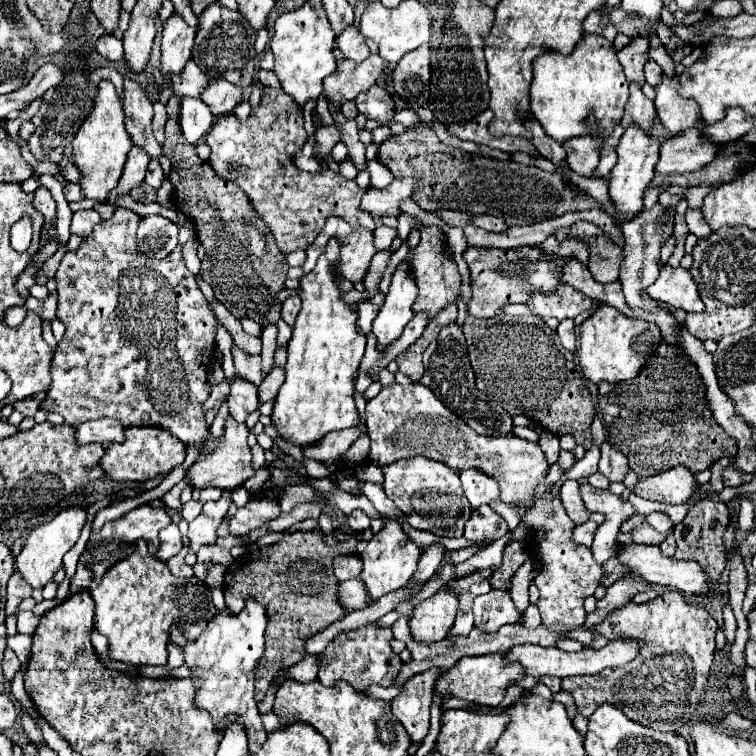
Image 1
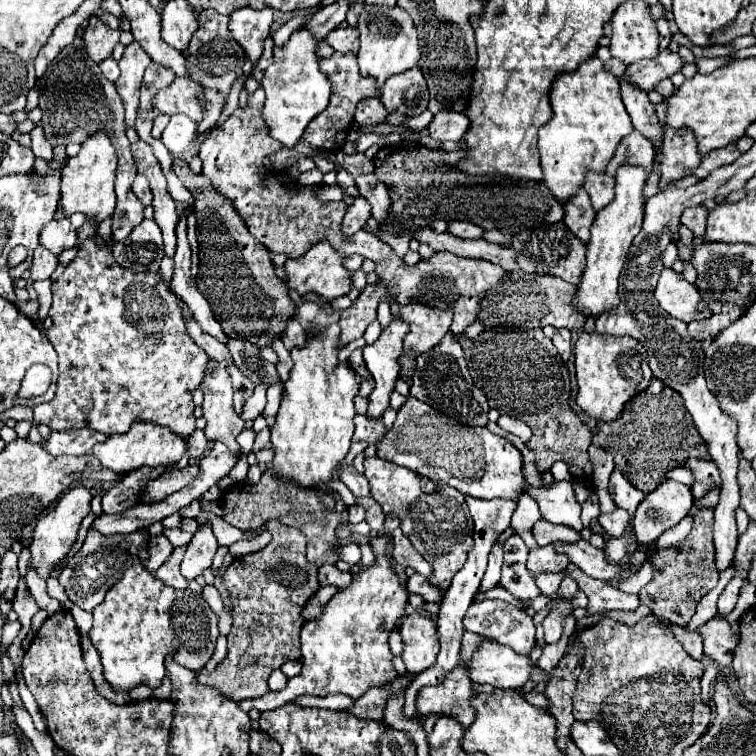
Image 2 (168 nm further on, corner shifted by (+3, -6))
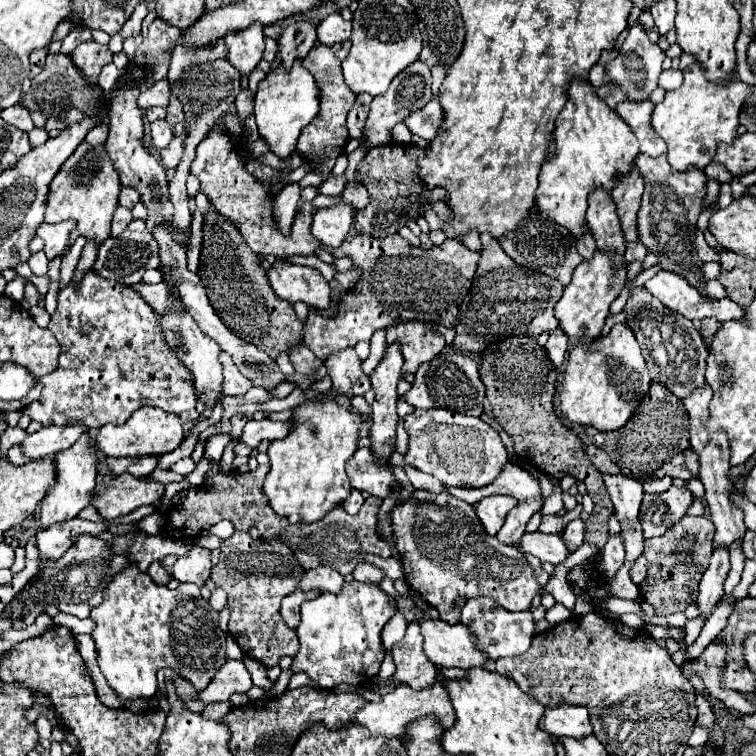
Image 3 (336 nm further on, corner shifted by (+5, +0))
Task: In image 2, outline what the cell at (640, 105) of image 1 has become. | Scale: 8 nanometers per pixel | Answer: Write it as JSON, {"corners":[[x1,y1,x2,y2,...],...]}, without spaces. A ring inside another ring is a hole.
{"corners":[[633,130,617,148,613,160,607,166,607,172,615,176,615,168,619,168,623,162,631,162,633,166,643,166,647,170,647,176,651,174,651,166,655,160,655,148,653,144,641,136,637,130]]}

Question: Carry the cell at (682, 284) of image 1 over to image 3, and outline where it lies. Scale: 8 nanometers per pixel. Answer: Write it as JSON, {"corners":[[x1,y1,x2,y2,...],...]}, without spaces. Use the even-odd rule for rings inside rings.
{"corners":[[661,270,645,282,645,288,649,288,649,292,667,308,687,316,689,320,717,318,719,322,723,322,743,318,743,308,739,308,733,300,707,300,683,276,675,272]]}

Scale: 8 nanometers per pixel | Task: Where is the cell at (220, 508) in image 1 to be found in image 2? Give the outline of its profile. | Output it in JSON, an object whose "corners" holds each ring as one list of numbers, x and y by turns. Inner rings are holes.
{"corners":[[205,524,201,526,193,540,187,544,187,552,185,552,185,558,181,562,181,574,187,578,187,580,195,580,197,576,203,576,203,572,207,568,211,568,211,560,213,560,213,554,217,552,219,544,211,532,211,526]]}

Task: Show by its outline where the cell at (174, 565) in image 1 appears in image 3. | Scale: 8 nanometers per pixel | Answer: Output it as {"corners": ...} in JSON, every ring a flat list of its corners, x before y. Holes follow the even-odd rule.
{"corners":[[153,562,153,564,149,566,147,574,149,574,157,584,169,584,169,580,171,580,169,572,163,568,163,564,161,564,161,562]]}

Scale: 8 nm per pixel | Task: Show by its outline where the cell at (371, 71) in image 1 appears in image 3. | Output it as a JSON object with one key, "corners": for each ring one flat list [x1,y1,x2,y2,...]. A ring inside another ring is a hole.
{"corners":[[341,42,341,44,333,44,333,46,319,44,319,46,313,46,311,52,303,58,303,66,315,76,315,80,321,88,321,112,311,124,307,124,301,130,301,136,297,140,297,152,301,156,305,156,311,162,311,168,315,172,323,174,323,178,329,178,337,156,343,152,343,148,349,140,345,118,357,98,357,94,353,94,353,90,345,84,343,72,341,72,341,64,343,64,345,56,349,54,349,48,351,48,351,42]]}

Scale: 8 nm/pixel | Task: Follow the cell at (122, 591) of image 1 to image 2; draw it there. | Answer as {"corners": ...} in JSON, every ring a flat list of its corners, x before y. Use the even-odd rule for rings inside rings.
{"corners":[[135,558,133,566,107,592,105,600,93,608,89,638,101,656,105,680,113,690,129,692,139,684,147,684,149,688,161,686,167,674,163,666,167,656,201,672,215,652,219,628,215,612,199,594,165,586]]}

